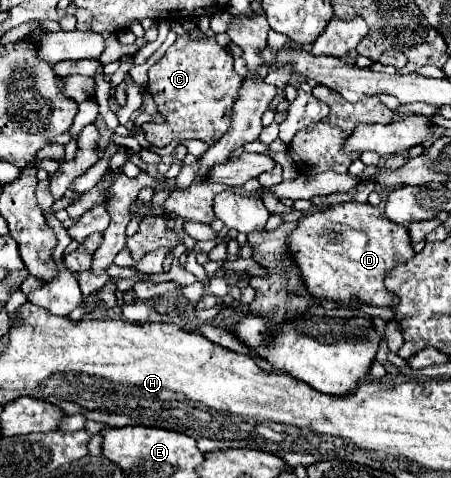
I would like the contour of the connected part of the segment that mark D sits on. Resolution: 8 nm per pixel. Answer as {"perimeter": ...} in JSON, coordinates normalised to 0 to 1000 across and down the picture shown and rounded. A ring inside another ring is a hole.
{"perimeter":[[[767,423],[723,444],[674,452],[647,485],[647,527],[665,548],[683,607],[701,623],[772,640],[780,632],[816,640],[882,640],[882,619],[851,603],[851,577],[882,552],[918,536],[905,481],[865,464],[834,431]]]}

